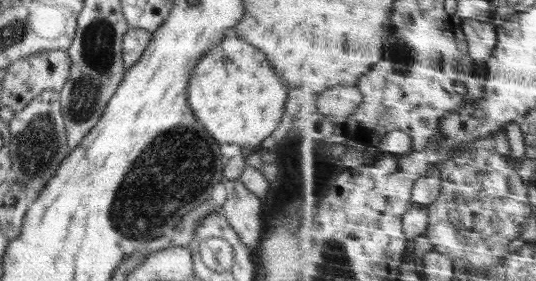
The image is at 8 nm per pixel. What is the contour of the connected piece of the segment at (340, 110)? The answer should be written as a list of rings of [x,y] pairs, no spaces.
[[[341,85],[320,94],[318,109],[333,118],[341,127],[364,102],[364,92],[358,86]]]

